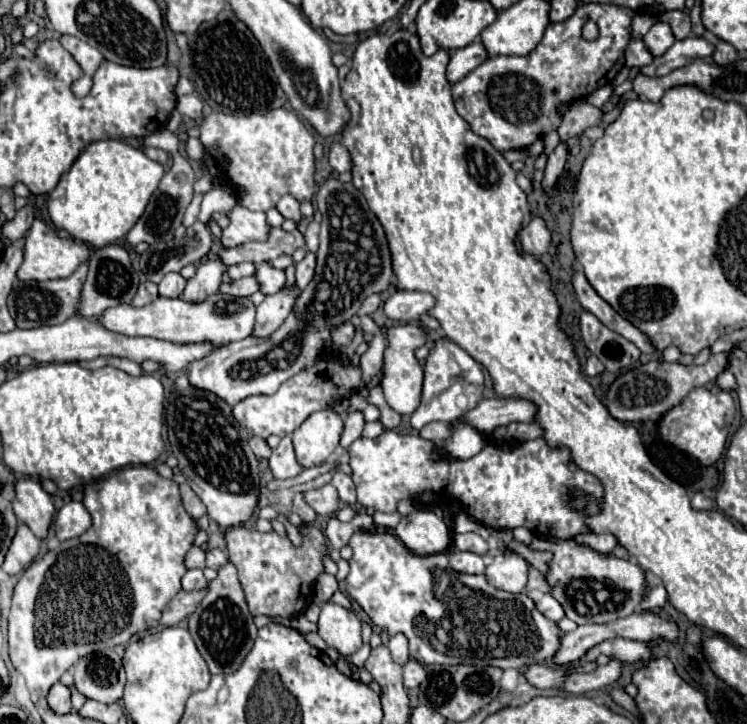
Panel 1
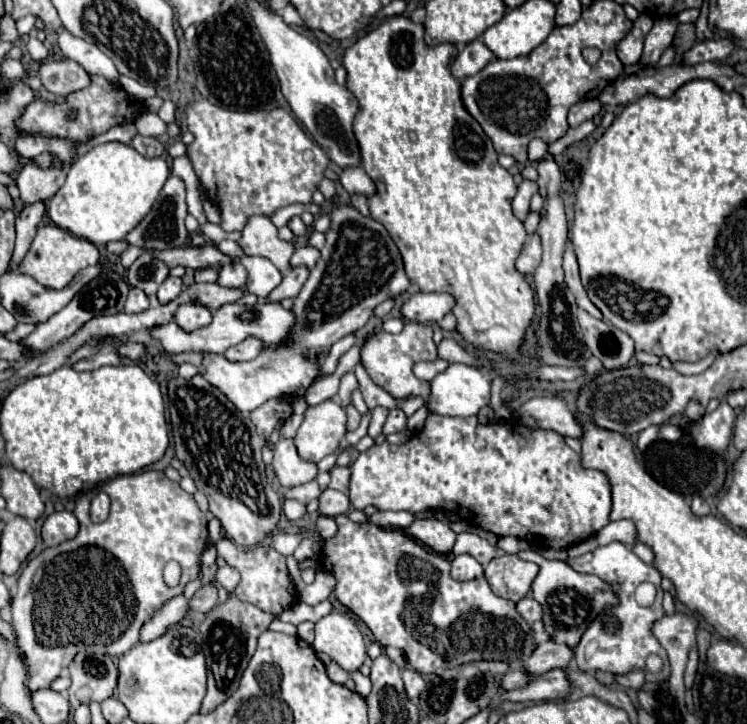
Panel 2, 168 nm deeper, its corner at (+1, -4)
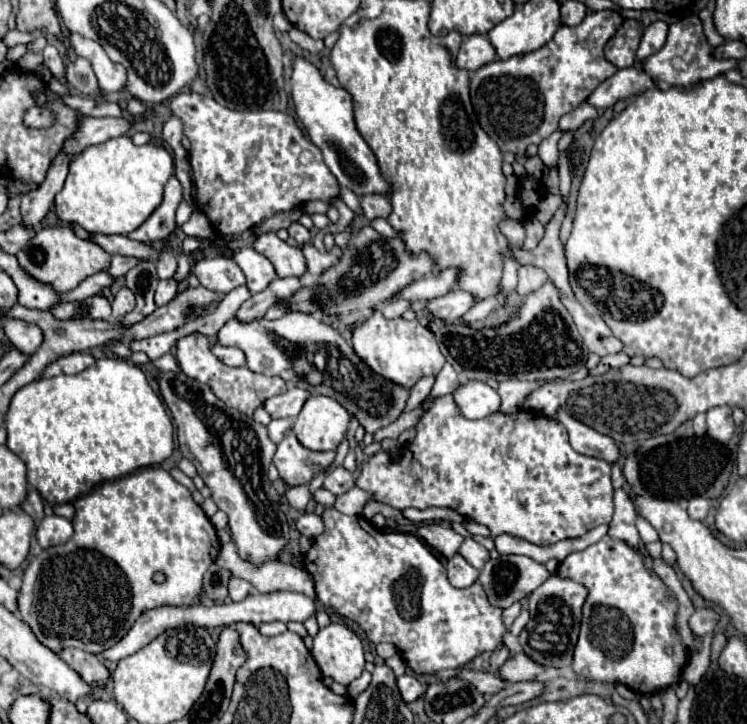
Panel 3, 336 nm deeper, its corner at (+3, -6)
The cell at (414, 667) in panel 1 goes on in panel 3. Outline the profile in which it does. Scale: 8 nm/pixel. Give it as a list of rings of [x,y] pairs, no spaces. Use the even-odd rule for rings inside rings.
[[[413,675],[397,677],[397,685],[399,685],[401,697],[405,699],[405,703],[411,703],[411,701],[415,701],[415,699],[419,699],[423,695],[423,685]]]

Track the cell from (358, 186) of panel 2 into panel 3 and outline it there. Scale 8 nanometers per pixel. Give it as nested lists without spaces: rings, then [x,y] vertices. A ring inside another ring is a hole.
[[[371,193],[371,195],[361,195],[361,209],[367,219],[373,219],[373,217],[385,219],[391,211],[391,203],[387,197],[383,197],[379,193]]]

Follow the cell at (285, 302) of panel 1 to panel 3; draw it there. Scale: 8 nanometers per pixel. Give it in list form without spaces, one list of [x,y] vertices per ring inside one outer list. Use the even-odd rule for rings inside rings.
[[[215,343],[215,345],[211,347],[211,351],[213,351],[213,355],[215,355],[217,359],[221,359],[221,361],[223,361],[225,365],[229,365],[229,367],[245,367],[245,365],[247,365],[245,353],[243,353],[241,349],[237,349],[237,347],[223,347],[223,345]]]

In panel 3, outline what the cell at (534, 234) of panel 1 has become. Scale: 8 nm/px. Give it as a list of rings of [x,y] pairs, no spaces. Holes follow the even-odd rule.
[[[521,265],[519,267],[519,285],[517,285],[517,291],[521,295],[529,295],[529,291],[535,291],[537,287],[541,287],[541,283],[545,283],[545,279],[549,279],[549,277],[545,275],[545,271],[541,267]]]

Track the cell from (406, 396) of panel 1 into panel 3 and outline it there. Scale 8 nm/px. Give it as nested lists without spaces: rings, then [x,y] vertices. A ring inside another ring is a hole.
[[[375,311],[353,329],[353,349],[377,375],[405,389],[411,389],[423,377],[437,375],[445,363],[435,335],[427,327],[423,327],[417,319],[385,319],[381,311]]]

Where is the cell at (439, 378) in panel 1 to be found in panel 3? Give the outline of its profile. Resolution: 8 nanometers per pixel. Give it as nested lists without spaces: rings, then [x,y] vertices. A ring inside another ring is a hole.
[[[483,381],[461,383],[453,391],[453,401],[465,419],[483,419],[499,411],[499,395]]]

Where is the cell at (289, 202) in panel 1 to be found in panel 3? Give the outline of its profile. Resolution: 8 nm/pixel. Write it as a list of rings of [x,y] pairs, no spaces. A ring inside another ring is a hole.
[[[291,223],[291,225],[289,225],[289,235],[291,235],[299,245],[309,243],[309,239],[311,239],[309,229],[305,229],[301,223]]]

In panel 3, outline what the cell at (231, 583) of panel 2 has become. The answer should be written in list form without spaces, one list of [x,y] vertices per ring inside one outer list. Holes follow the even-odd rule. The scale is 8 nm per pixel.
[[[231,577],[227,587],[229,587],[229,597],[231,597],[233,601],[241,601],[241,599],[245,599],[245,597],[251,593],[251,589],[253,589],[253,585],[251,585],[249,581],[239,579],[239,577]]]

